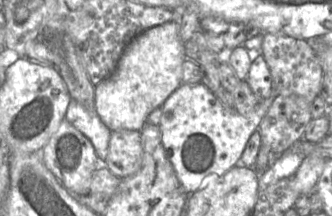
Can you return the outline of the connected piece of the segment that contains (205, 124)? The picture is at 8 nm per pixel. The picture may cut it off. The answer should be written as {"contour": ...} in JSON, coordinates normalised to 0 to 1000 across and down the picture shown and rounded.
{"contour":[[[545,389],[497,463],[488,532],[476,574],[485,606],[485,653],[530,815],[563,898],[590,889],[633,833],[636,810],[669,810],[699,773],[723,759],[723,736],[756,625],[777,602],[789,546],[801,532],[825,458],[837,440],[819,421],[816,444],[780,472],[747,532],[726,532],[708,505],[678,495],[669,472],[614,389]]]}

